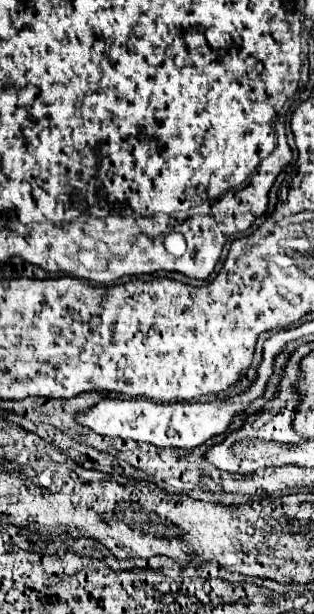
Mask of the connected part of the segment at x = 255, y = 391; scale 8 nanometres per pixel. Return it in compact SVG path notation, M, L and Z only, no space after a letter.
M284 330L278 334L272 334L264 346L262 346L262 362L258 366L256 380L238 396L228 396L224 400L208 400L208 402L172 402L172 404L160 404L146 398L102 398L98 404L94 404L88 412L76 414L76 422L84 428L90 428L96 434L110 436L110 438L122 438L122 440L138 440L148 442L160 448L182 448L190 450L206 442L208 438L216 434L226 434L230 428L230 418L246 408L246 402L252 398L258 398L264 392L264 386L268 378L272 376L272 362L274 356L280 352L280 348L298 338L298 330Z

